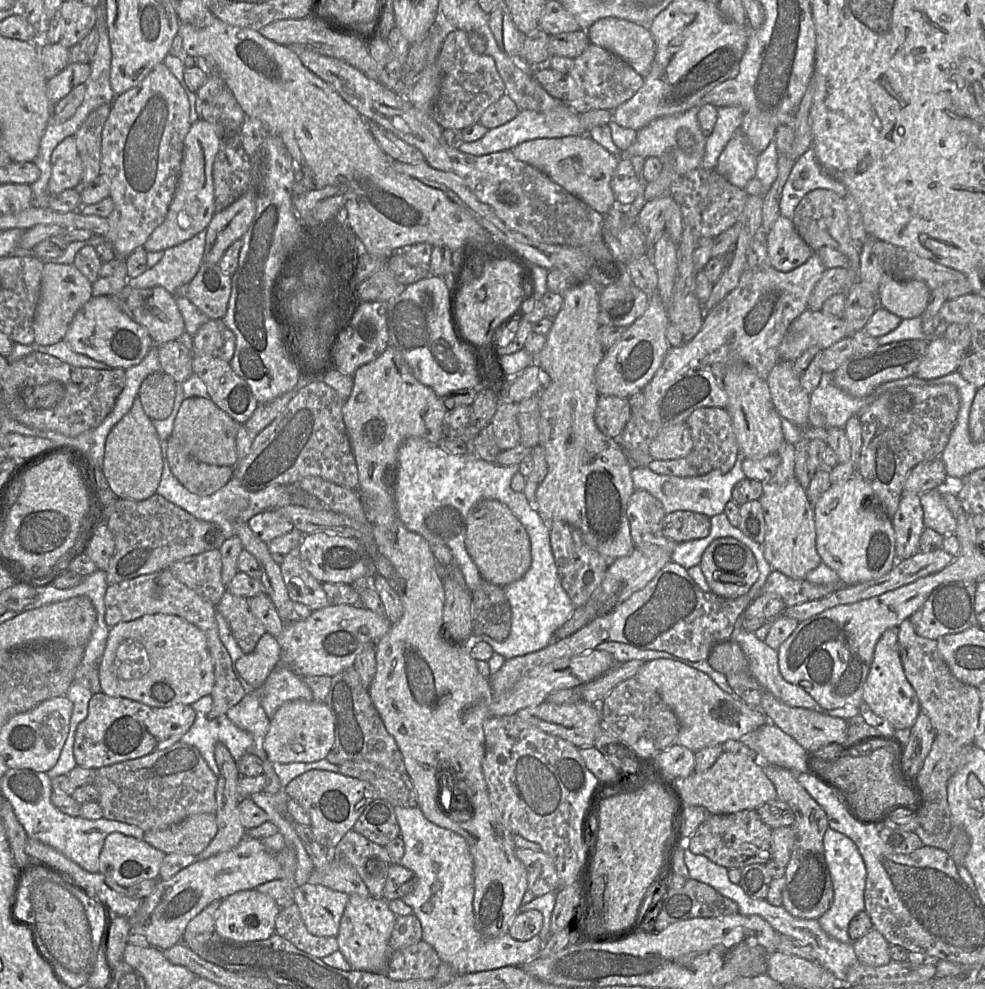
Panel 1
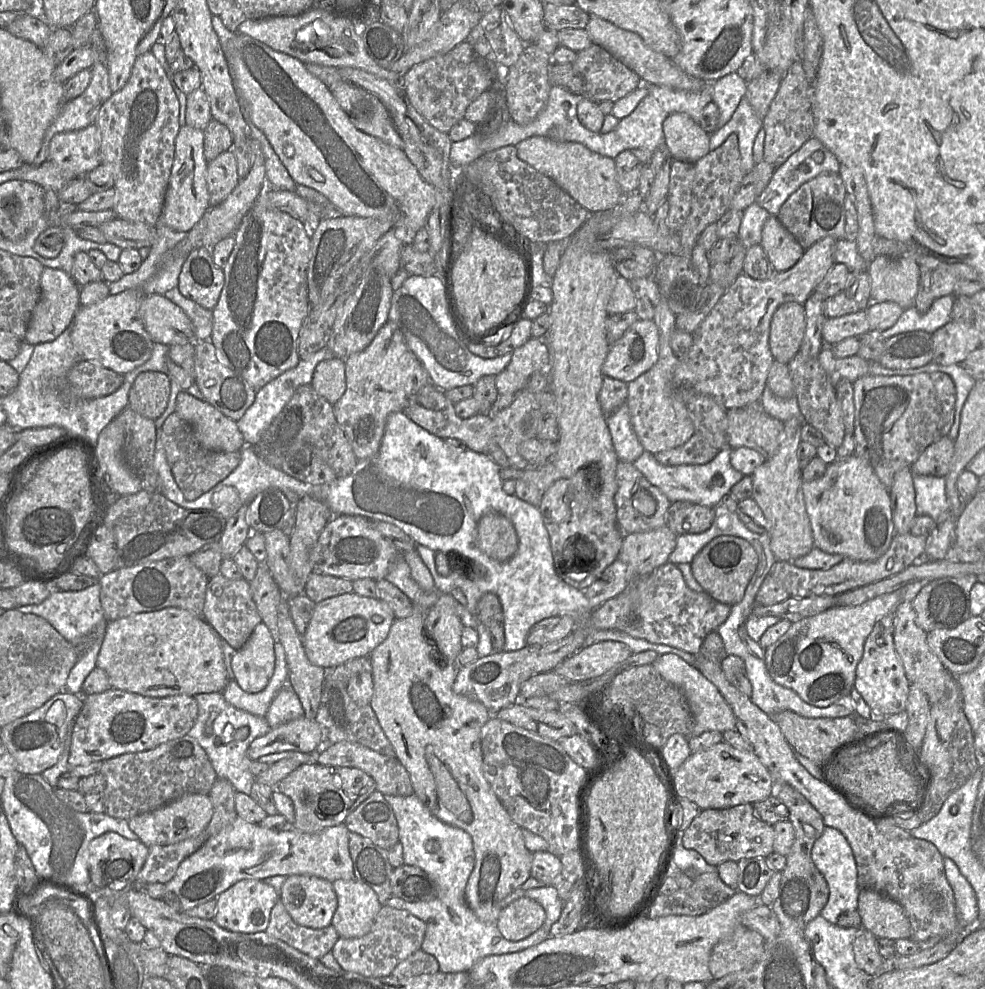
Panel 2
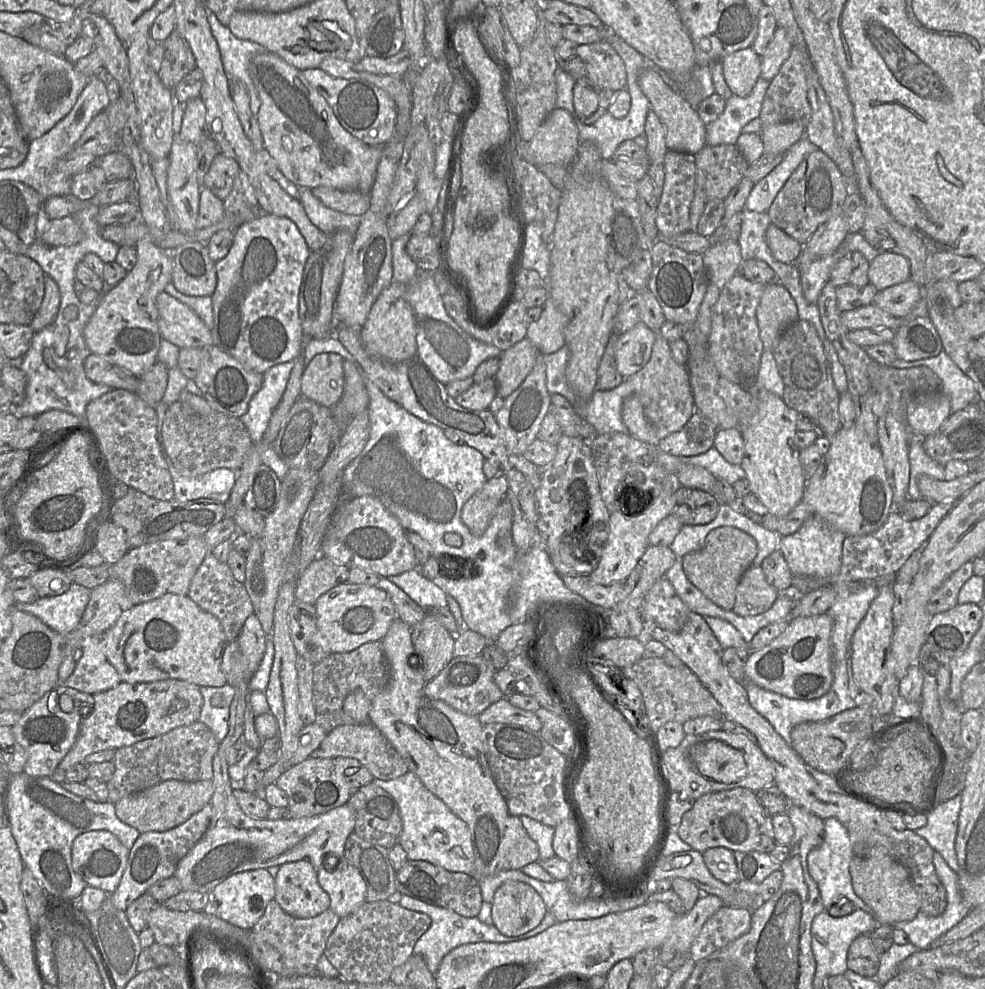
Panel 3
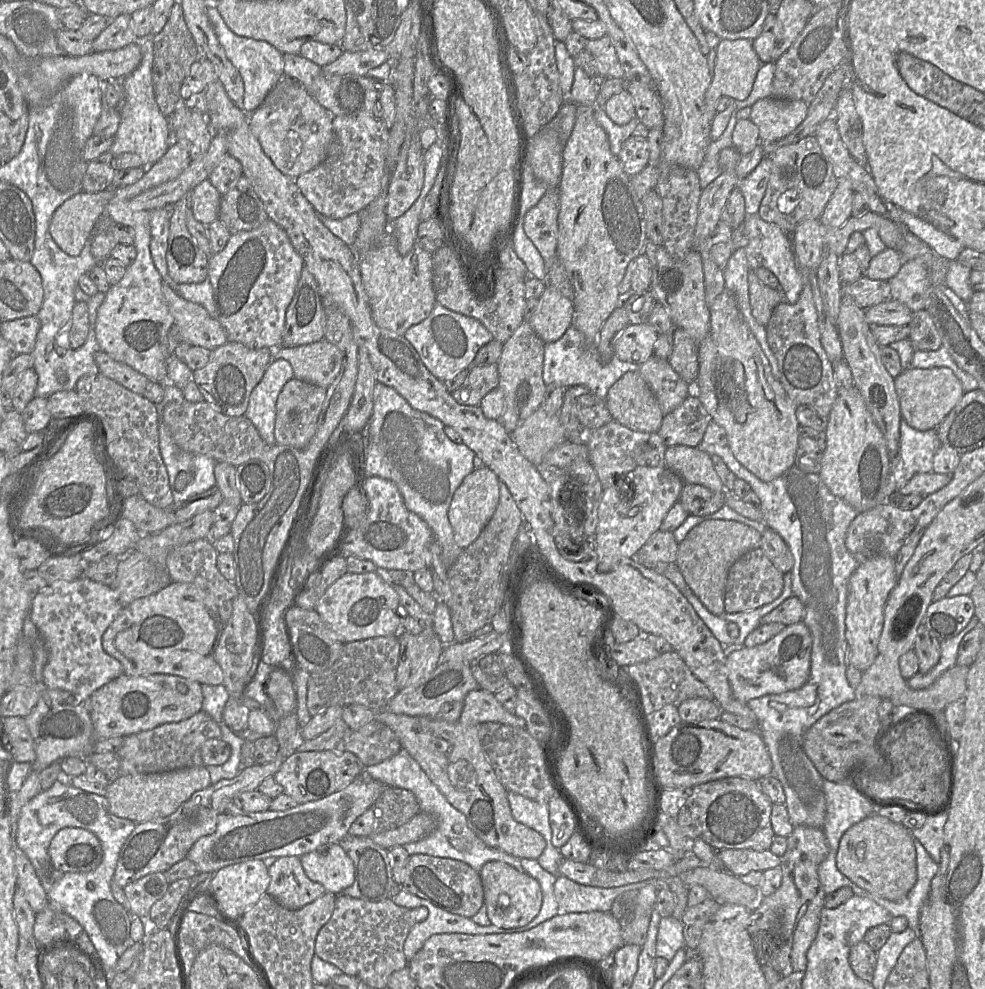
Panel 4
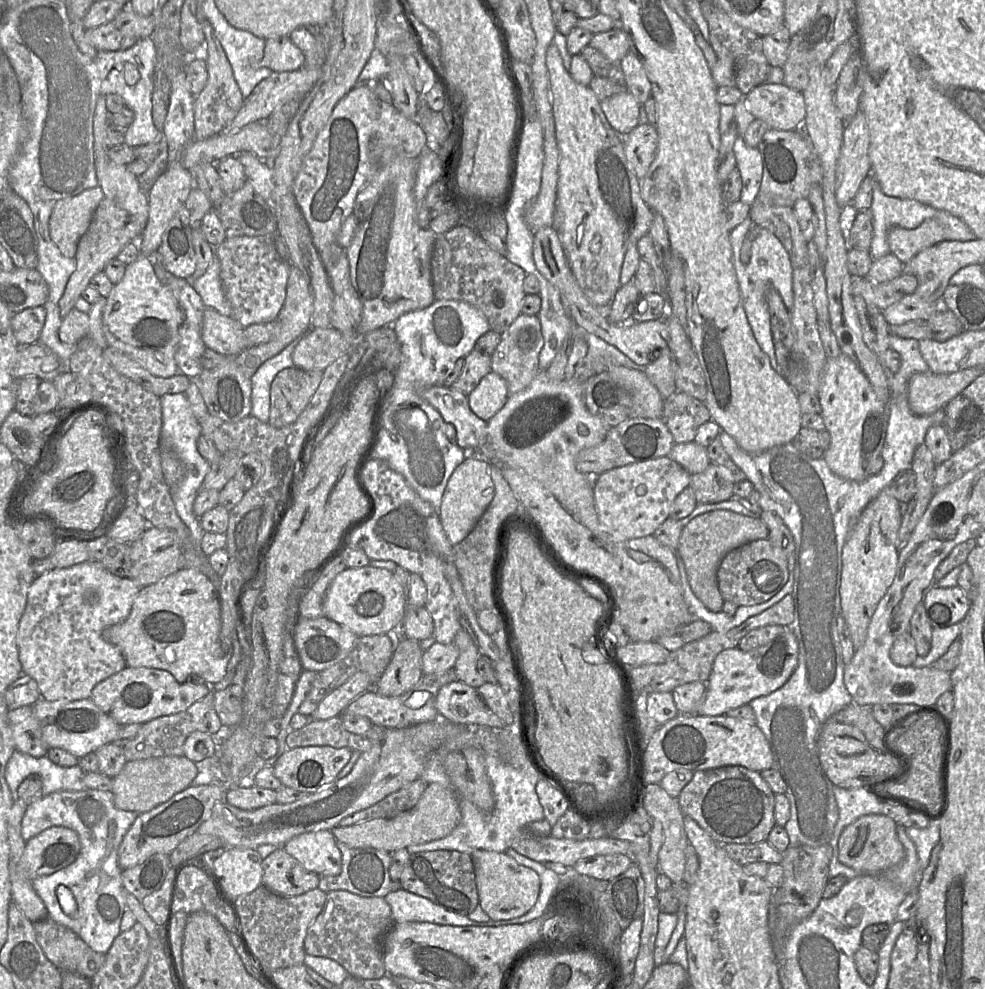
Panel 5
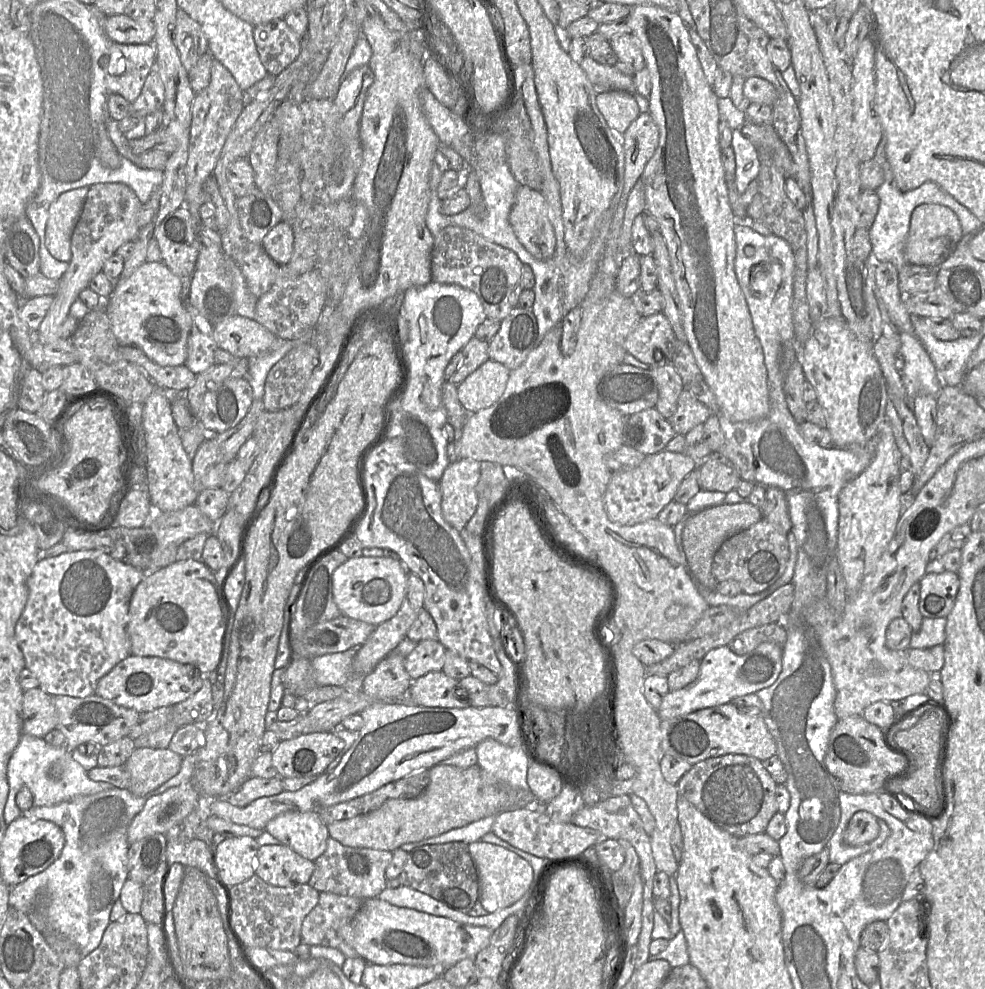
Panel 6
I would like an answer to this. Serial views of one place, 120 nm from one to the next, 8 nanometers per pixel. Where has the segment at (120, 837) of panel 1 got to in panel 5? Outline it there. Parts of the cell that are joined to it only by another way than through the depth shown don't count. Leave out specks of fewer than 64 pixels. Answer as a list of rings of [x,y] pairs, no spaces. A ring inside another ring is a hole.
[[[52,826],[26,841],[21,858],[22,875],[34,880],[72,864],[81,849],[75,831],[64,826]]]

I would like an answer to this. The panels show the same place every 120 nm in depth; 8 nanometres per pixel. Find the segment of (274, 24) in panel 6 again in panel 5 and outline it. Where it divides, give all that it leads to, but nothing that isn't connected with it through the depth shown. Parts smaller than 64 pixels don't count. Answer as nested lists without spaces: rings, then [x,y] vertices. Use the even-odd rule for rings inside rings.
[[[289,36],[265,39],[264,55],[260,66],[267,67],[273,72],[285,72],[302,68],[304,62],[304,53]]]

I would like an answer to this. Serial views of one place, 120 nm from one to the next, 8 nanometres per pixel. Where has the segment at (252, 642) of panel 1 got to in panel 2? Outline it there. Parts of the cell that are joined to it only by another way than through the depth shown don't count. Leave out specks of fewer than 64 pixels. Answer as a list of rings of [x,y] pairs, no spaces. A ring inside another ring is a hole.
[[[221,573],[208,579],[203,618],[235,650],[244,646],[257,624],[262,622],[252,599],[249,582],[245,579],[232,580]]]

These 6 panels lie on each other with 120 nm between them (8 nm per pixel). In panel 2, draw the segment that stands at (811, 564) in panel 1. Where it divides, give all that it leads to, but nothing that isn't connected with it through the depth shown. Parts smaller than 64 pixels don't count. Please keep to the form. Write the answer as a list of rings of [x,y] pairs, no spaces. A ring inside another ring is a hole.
[[[791,418],[783,423],[783,439],[777,451],[758,466],[752,473],[753,491],[751,498],[761,508],[767,520],[770,548],[776,561],[793,562],[808,554],[814,547],[813,533],[806,511],[802,491],[803,479],[797,458],[801,442],[801,421]]]

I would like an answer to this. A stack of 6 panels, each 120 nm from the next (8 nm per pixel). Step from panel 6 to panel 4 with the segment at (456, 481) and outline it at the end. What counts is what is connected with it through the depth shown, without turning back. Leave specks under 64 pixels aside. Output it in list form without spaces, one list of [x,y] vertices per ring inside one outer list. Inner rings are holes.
[[[483,467],[469,473],[454,492],[447,515],[454,541],[461,549],[469,546],[479,536],[492,517],[499,501],[499,482],[492,470]]]

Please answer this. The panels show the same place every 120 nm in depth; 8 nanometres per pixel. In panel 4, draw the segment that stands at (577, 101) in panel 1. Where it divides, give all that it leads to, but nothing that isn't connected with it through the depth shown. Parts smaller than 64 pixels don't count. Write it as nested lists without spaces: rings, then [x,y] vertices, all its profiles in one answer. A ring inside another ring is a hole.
[[[608,35],[599,39],[588,40],[585,49],[596,59],[600,79],[624,79],[623,68]]]

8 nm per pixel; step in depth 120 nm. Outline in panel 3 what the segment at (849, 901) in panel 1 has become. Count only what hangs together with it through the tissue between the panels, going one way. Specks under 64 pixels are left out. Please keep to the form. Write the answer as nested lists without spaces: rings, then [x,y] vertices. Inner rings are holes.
[[[834,817],[825,819],[824,825],[824,840],[821,845],[809,852],[808,869],[819,887],[825,910],[828,911],[840,901],[851,901],[857,908],[873,915],[873,910],[855,893],[852,887],[850,863],[854,851],[847,828]]]

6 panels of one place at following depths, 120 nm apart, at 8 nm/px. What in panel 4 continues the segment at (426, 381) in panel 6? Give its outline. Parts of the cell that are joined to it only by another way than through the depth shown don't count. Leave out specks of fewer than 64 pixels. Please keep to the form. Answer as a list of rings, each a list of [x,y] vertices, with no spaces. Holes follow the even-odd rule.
[[[437,302],[429,316],[411,326],[405,332],[404,338],[416,350],[429,372],[440,381],[450,379],[466,369],[478,350],[494,339],[477,319],[451,311]],[[376,383],[374,388],[373,412],[364,436],[364,440],[355,448],[364,480],[368,476],[376,476],[390,480],[397,486],[405,507],[425,521],[431,529],[434,540],[442,548],[442,561],[449,569],[449,565],[455,562],[462,549],[454,541],[447,512],[454,492],[474,470],[475,453],[464,444],[452,442],[444,433],[444,424],[441,421],[413,409],[396,390],[381,383]]]

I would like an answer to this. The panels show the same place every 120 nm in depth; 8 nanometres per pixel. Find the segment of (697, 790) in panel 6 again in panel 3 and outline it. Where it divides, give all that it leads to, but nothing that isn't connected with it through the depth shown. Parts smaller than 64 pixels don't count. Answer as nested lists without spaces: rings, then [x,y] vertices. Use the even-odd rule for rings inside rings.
[[[739,787],[708,793],[696,799],[693,807],[683,815],[676,832],[692,850],[701,853],[710,848],[724,847],[732,851],[770,854],[778,845],[772,816],[761,805],[754,791]]]

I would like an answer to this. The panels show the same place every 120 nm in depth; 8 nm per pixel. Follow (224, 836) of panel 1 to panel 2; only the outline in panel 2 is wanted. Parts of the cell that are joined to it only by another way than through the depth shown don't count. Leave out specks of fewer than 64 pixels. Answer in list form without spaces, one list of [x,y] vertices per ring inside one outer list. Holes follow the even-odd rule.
[[[218,778],[212,786],[209,797],[213,806],[213,816],[206,827],[206,840],[230,825],[238,816],[235,808],[236,790],[223,778]]]

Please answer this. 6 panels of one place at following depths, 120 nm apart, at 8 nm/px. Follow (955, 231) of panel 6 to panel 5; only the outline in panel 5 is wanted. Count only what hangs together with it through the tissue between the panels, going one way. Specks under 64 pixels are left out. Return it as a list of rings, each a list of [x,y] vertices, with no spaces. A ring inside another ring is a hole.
[[[927,219],[914,229],[894,226],[888,232],[890,251],[903,264],[909,262],[922,250],[939,244],[944,240],[944,228],[934,219]]]

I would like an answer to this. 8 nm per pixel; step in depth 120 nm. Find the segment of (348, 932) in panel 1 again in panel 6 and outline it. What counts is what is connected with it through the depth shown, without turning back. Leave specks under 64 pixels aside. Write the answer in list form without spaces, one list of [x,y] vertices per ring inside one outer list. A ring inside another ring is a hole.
[[[315,811],[280,814],[264,830],[313,862],[325,852],[330,837],[326,824]]]

